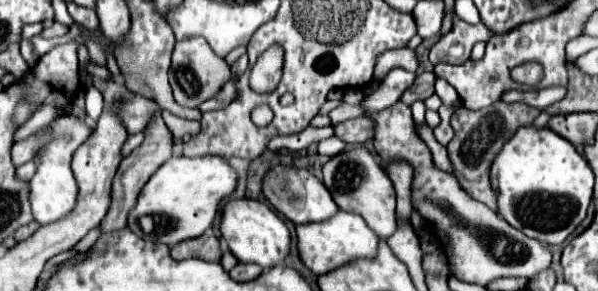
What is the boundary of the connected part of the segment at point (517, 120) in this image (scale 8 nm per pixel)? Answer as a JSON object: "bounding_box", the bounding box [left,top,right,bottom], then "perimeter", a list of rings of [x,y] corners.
{"bounding_box":[448,102,540,212],"perimeter":[[[496,102],[490,108],[482,108],[482,110],[466,110],[464,106],[458,108],[450,120],[452,128],[454,128],[454,138],[450,140],[448,148],[448,158],[452,162],[454,168],[454,176],[458,180],[458,184],[478,202],[488,204],[494,212],[498,212],[498,202],[496,202],[496,192],[490,184],[490,164],[494,162],[494,156],[498,156],[498,152],[502,150],[502,146],[506,144],[506,140],[510,140],[510,136],[514,136],[514,132],[520,126],[528,126],[534,122],[534,118],[540,112],[524,102]]]}

